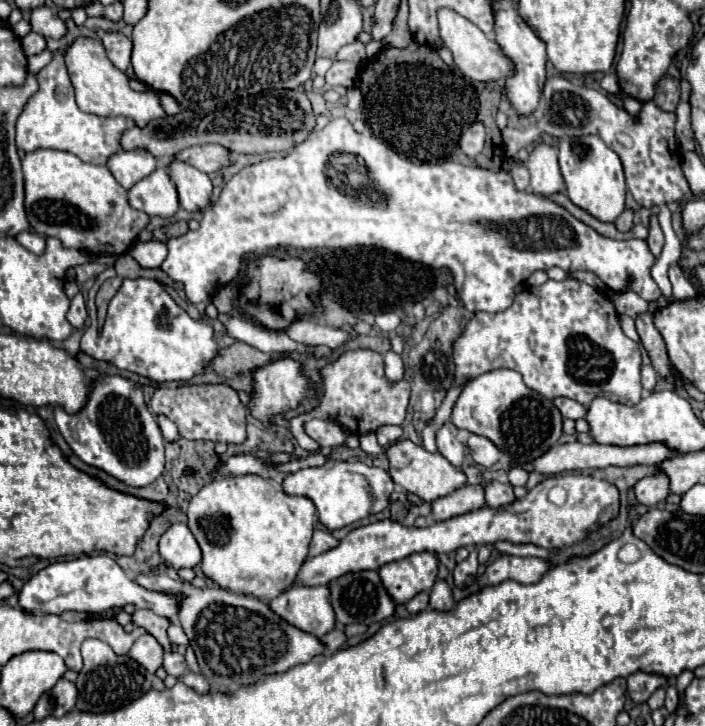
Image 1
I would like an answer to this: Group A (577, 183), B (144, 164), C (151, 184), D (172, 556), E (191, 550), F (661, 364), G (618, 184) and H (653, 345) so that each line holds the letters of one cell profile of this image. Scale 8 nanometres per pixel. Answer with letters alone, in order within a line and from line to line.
A G
B
C
D E
F H

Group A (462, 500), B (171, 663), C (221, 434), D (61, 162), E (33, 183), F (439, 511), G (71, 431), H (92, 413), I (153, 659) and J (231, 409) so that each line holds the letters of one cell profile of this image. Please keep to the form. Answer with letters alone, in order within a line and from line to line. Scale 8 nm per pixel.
A F
B
C J
D E
G H
I

